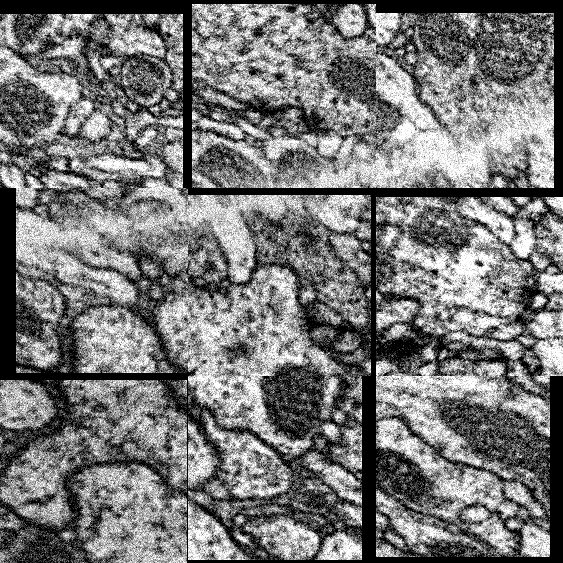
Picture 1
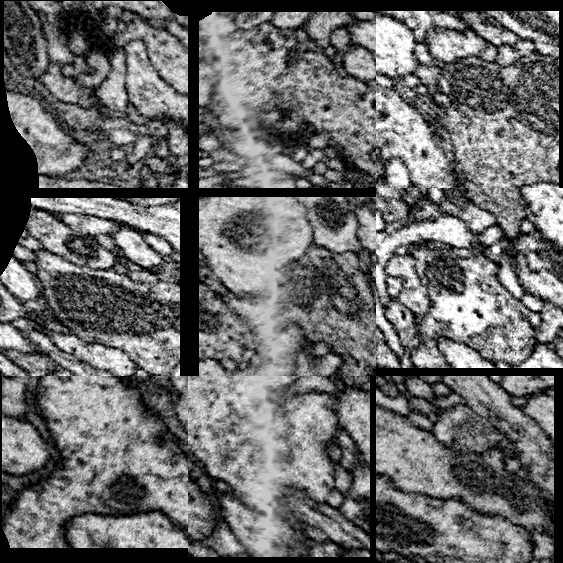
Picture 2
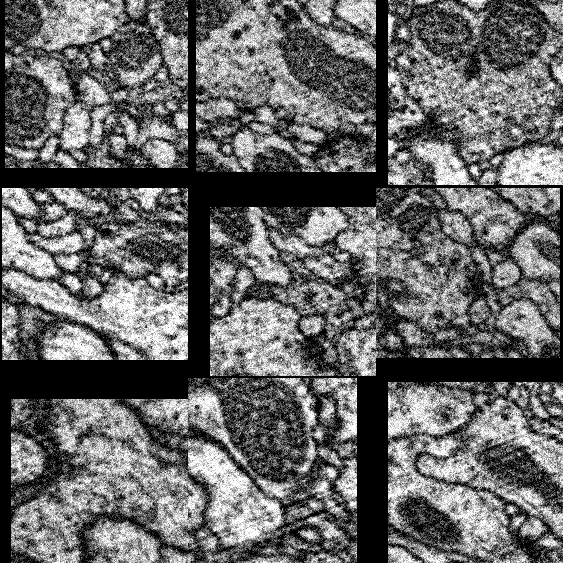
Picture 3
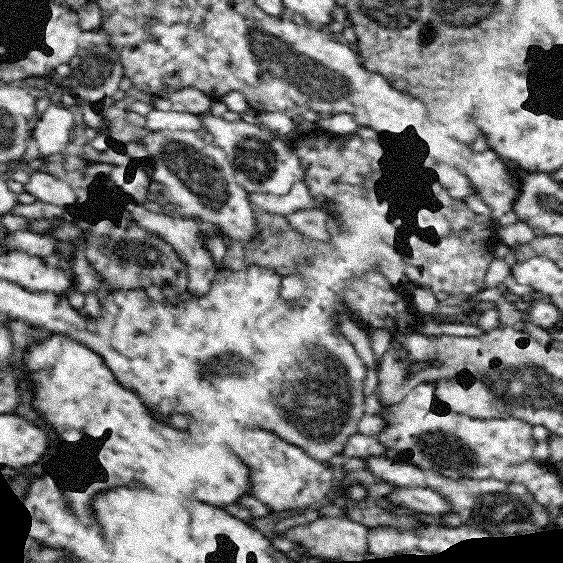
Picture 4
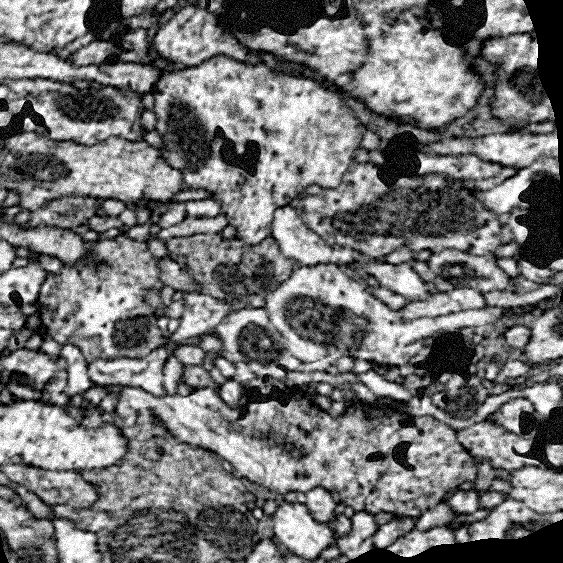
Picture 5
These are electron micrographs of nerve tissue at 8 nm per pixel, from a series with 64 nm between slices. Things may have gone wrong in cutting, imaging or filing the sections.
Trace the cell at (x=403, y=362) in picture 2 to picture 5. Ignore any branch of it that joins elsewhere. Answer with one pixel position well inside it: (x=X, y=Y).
(x=155, y=247)

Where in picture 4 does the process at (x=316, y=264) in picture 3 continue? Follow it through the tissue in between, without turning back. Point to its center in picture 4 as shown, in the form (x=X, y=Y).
(x=312, y=223)

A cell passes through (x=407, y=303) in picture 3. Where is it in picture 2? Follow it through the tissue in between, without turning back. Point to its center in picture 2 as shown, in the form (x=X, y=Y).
(x=469, y=304)

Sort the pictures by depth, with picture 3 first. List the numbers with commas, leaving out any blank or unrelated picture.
3, 4, 1, 5, 2

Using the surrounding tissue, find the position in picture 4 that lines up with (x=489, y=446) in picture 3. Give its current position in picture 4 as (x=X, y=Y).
(x=507, y=370)

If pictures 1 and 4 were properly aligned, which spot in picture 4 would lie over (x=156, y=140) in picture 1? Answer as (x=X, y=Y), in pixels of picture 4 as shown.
(x=114, y=129)

